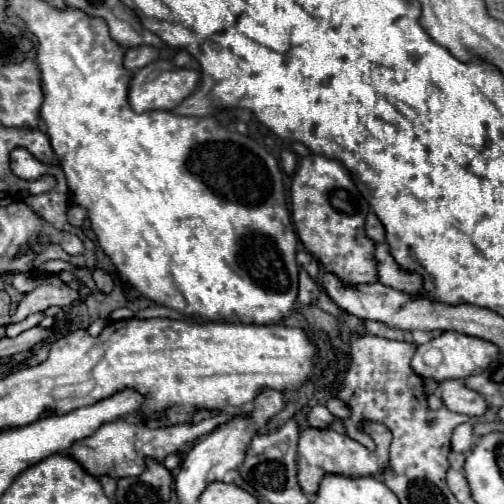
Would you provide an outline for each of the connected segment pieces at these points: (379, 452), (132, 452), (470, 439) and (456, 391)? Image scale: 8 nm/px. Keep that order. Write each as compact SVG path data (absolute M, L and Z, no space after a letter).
M306 428L300 434L300 460L298 460L298 480L302 490L308 496L314 496L322 476L326 474L342 474L348 478L362 478L362 476L380 476L384 472L384 468L388 466L388 448L390 448L390 440L392 434L388 428L384 428L384 440L378 442L376 450L370 452L368 448L364 448L360 442L352 440L346 434L338 434L332 428L326 430L318 430L318 428Z
M230 410L230 412L218 412L212 418L202 420L200 424L192 426L192 424L178 424L178 426L140 426L136 422L118 418L112 422L102 424L92 436L82 438L80 442L74 442L72 448L68 450L68 456L74 458L88 474L92 474L94 478L102 478L102 476L110 476L114 480L124 478L124 476L140 476L144 472L146 460L152 458L156 462L164 462L164 458L168 454L174 454L180 446L190 444L198 438L202 438L204 434L210 434L216 426L226 424L228 420L232 420L238 412Z
M460 424L456 430L454 430L454 436L452 436L452 450L454 452L464 452L468 454L468 450L472 450L472 446L476 444L476 438L474 438L474 430L472 430L472 424Z
M446 379L440 382L440 398L444 406L452 412L466 416L482 416L486 412L486 402L480 394L466 388L458 379Z

